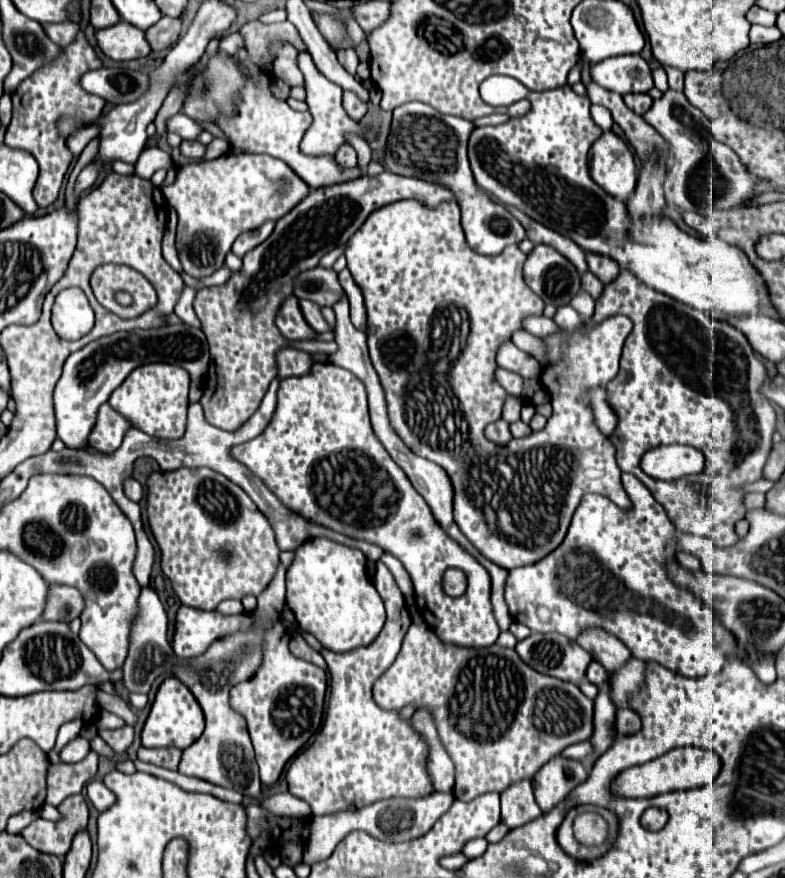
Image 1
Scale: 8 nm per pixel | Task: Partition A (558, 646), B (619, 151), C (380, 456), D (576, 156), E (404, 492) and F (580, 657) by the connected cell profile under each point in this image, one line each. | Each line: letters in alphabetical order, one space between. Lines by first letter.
A F
B
C E
D

